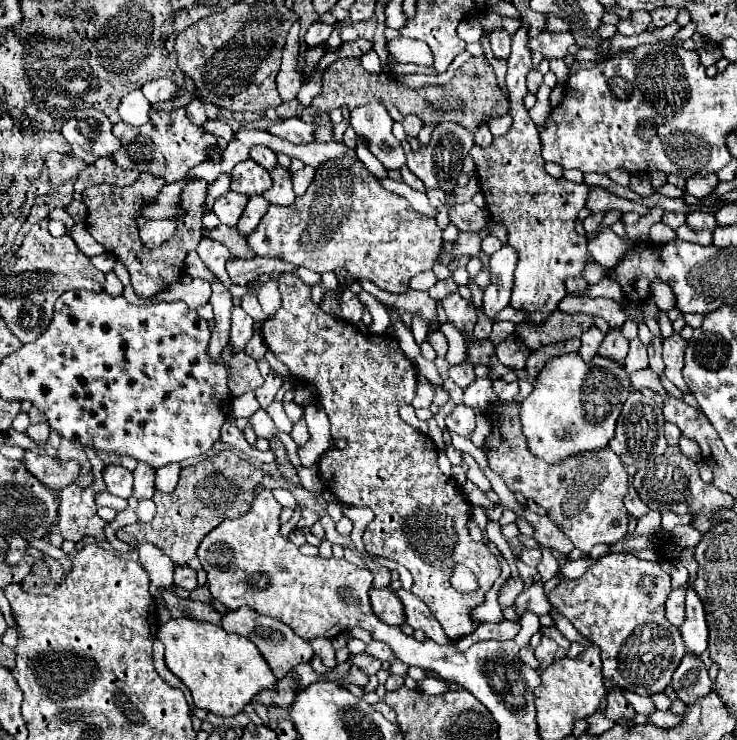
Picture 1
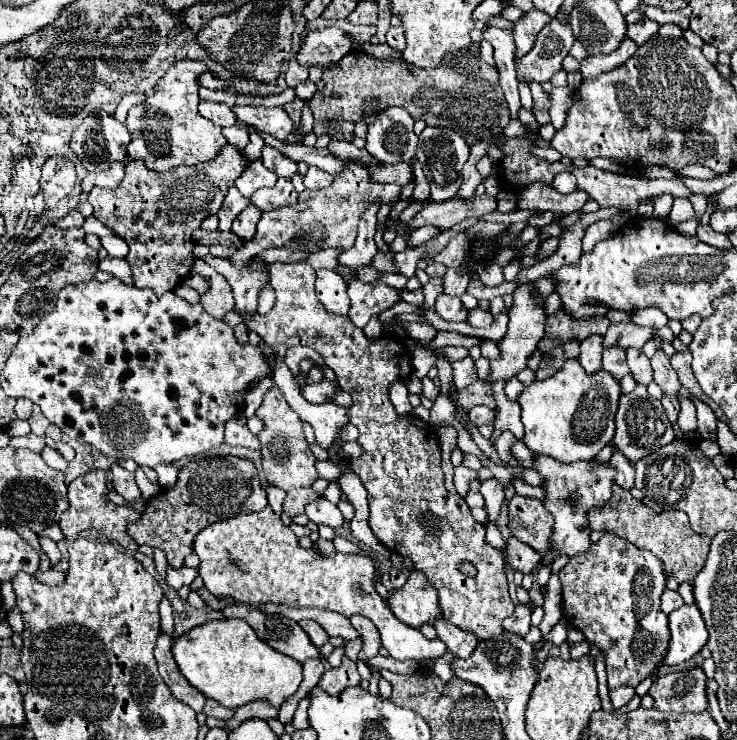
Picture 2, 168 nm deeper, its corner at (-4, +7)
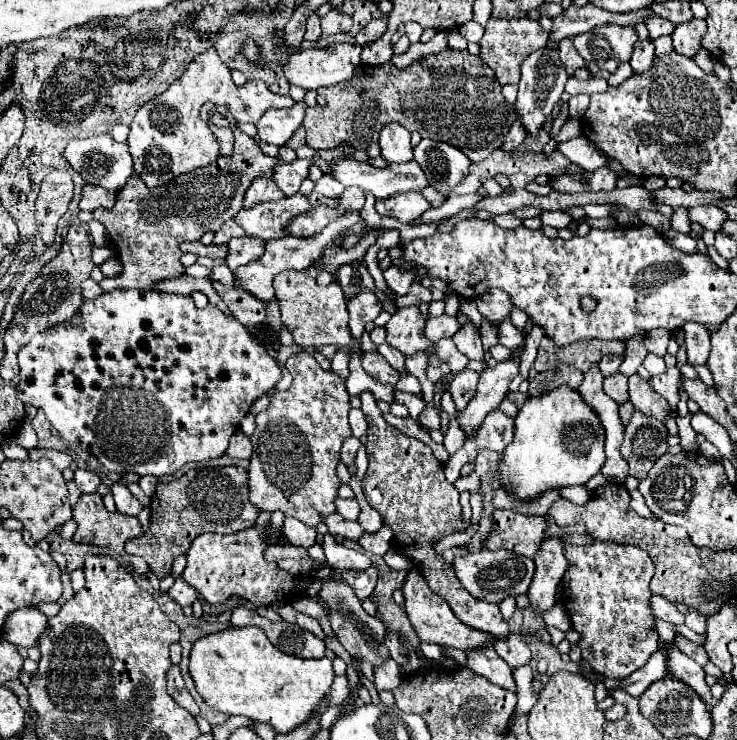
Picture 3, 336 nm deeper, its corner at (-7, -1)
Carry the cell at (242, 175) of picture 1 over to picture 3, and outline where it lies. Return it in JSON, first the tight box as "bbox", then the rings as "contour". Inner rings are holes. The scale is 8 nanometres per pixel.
{"bbox":[243,178,285,208],"contour":[[[255,178],[255,182],[251,184],[251,190],[247,190],[247,194],[245,194],[243,208],[251,208],[259,202],[281,200],[281,198],[285,198],[285,194],[275,186],[273,178]]]}

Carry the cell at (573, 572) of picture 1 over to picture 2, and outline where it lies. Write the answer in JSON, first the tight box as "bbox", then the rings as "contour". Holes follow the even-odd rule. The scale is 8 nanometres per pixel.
{"bbox":[540,572,562,634],"contour":[[[552,572],[550,576],[550,582],[548,582],[548,594],[544,598],[544,620],[540,622],[540,632],[542,634],[548,634],[552,630],[552,626],[558,624],[558,620],[562,618],[562,606],[560,606],[560,580],[558,580],[558,574]]]}

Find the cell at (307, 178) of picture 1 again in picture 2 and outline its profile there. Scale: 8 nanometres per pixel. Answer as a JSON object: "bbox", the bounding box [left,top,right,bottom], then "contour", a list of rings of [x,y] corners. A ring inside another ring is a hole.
{"bbox":[304,166,334,190],"contour":[[[308,166],[308,172],[304,176],[304,186],[308,190],[320,190],[320,188],[328,188],[332,184],[334,176],[328,174],[326,170],[320,170],[316,166]]]}

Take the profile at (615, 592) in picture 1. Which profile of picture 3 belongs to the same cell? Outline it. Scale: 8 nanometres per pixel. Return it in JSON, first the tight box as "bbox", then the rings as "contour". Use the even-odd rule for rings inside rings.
{"bbox":[561,534,659,680],"contour":[[[569,534],[569,536],[563,536],[563,554],[565,554],[565,558],[569,560],[569,568],[567,568],[565,574],[563,574],[563,594],[561,594],[561,596],[563,596],[563,606],[565,606],[565,610],[567,610],[567,614],[569,614],[571,622],[573,622],[573,628],[583,634],[583,638],[581,638],[581,642],[579,642],[579,648],[581,648],[581,652],[583,652],[583,658],[589,660],[591,666],[593,666],[597,672],[601,672],[603,676],[617,678],[617,680],[619,680],[619,678],[627,678],[627,674],[631,674],[631,672],[635,672],[637,668],[645,666],[647,660],[649,660],[649,656],[659,648],[659,638],[657,638],[655,632],[651,632],[651,624],[653,624],[655,618],[651,618],[651,610],[647,610],[647,600],[651,598],[649,582],[651,582],[651,576],[653,576],[653,570],[655,570],[655,566],[653,566],[653,562],[651,562],[649,554],[647,554],[645,550],[639,550],[639,548],[635,548],[635,546],[629,546],[629,544],[619,544],[619,542],[613,542],[613,540],[599,540],[599,538],[593,538],[591,534]]]}

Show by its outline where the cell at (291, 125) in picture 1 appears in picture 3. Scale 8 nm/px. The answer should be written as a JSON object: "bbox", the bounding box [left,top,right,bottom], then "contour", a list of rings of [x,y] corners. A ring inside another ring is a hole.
{"bbox":[257,102,305,146],"contour":[[[303,102],[295,104],[289,110],[267,110],[257,122],[257,134],[267,144],[283,146],[299,128],[305,114]]]}

